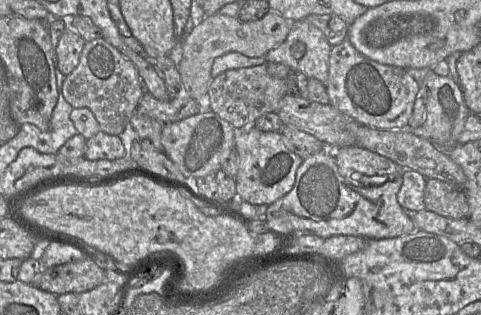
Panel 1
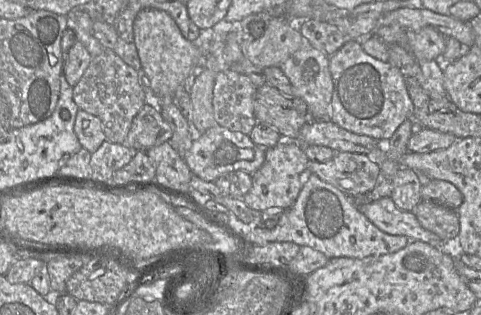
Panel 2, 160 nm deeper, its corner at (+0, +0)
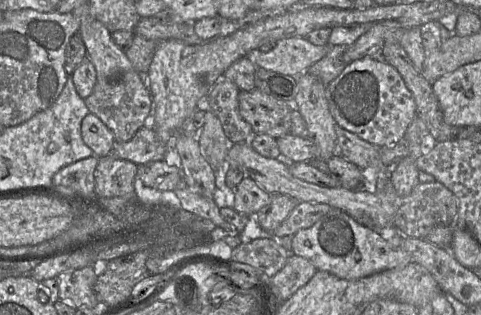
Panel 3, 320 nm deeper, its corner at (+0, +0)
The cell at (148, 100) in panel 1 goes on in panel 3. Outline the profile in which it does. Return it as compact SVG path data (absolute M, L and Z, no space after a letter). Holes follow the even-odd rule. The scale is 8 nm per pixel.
M144 126L131 140L123 143L114 142L109 155L142 166L163 160L170 144L163 142L153 127Z

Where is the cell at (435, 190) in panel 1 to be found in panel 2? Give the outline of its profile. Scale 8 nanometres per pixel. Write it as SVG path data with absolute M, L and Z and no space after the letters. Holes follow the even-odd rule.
M421 200L412 213L424 229L436 234L442 242L454 239L459 234L460 223L456 210L430 200Z

